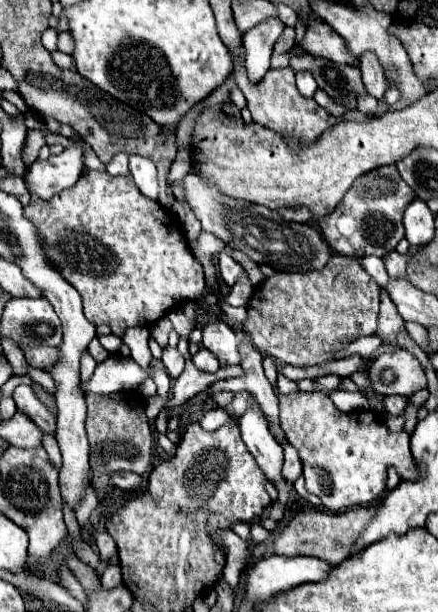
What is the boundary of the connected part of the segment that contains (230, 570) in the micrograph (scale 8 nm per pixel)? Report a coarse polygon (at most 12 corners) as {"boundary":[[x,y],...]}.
{"boundary":[[217,529],[227,555],[223,577],[235,591],[239,573],[251,557],[247,541],[231,529]]}

